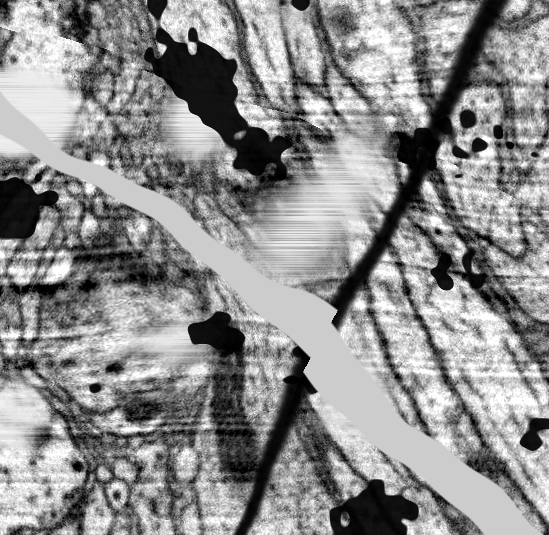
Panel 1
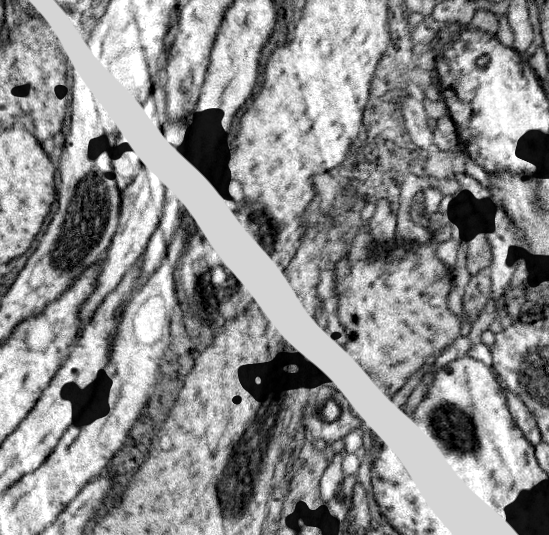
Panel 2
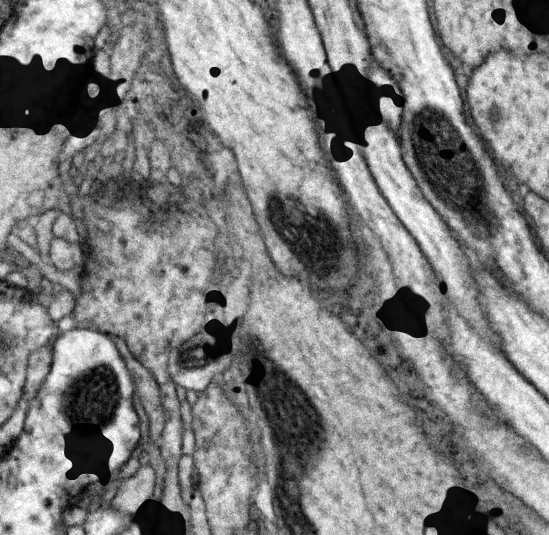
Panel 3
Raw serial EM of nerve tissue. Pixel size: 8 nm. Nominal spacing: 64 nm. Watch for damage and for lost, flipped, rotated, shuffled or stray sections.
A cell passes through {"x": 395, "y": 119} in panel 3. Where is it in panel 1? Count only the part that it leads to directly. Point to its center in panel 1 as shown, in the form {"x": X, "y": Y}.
{"x": 350, "y": 106}

